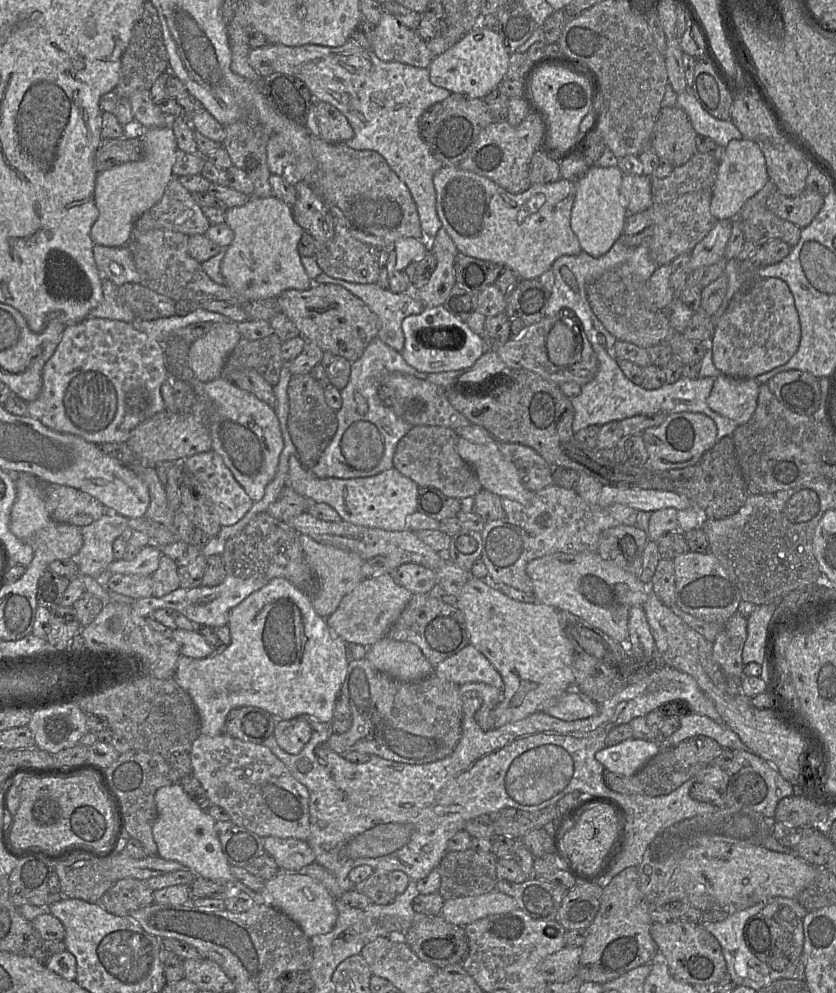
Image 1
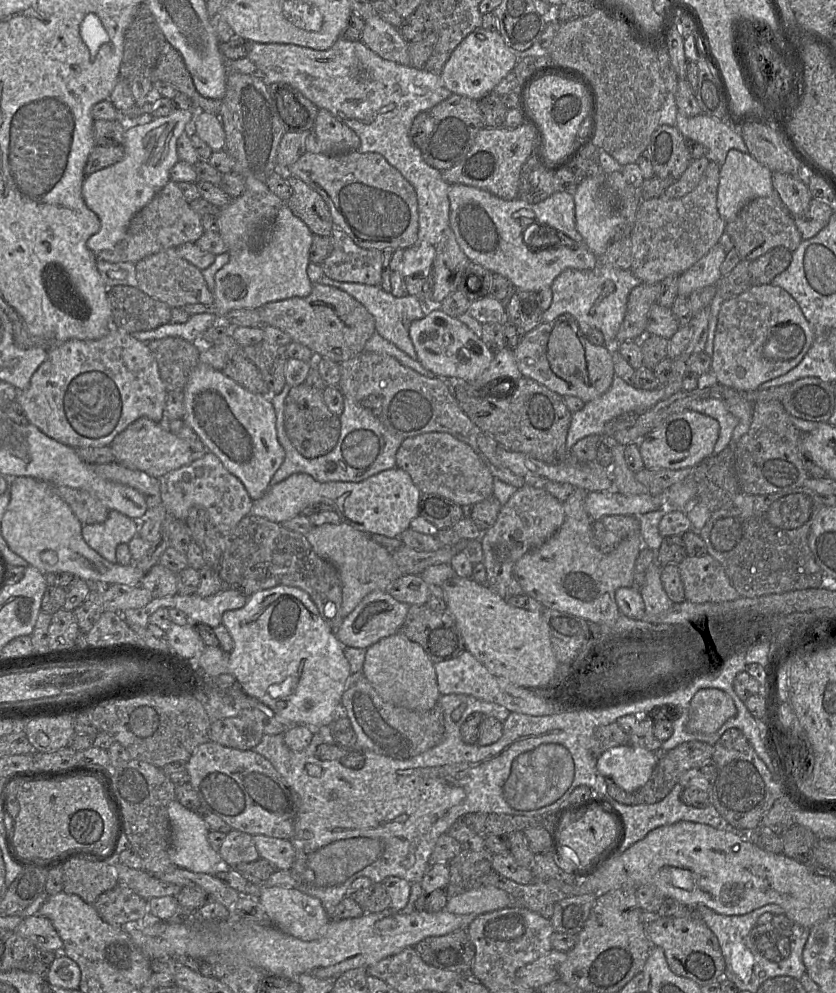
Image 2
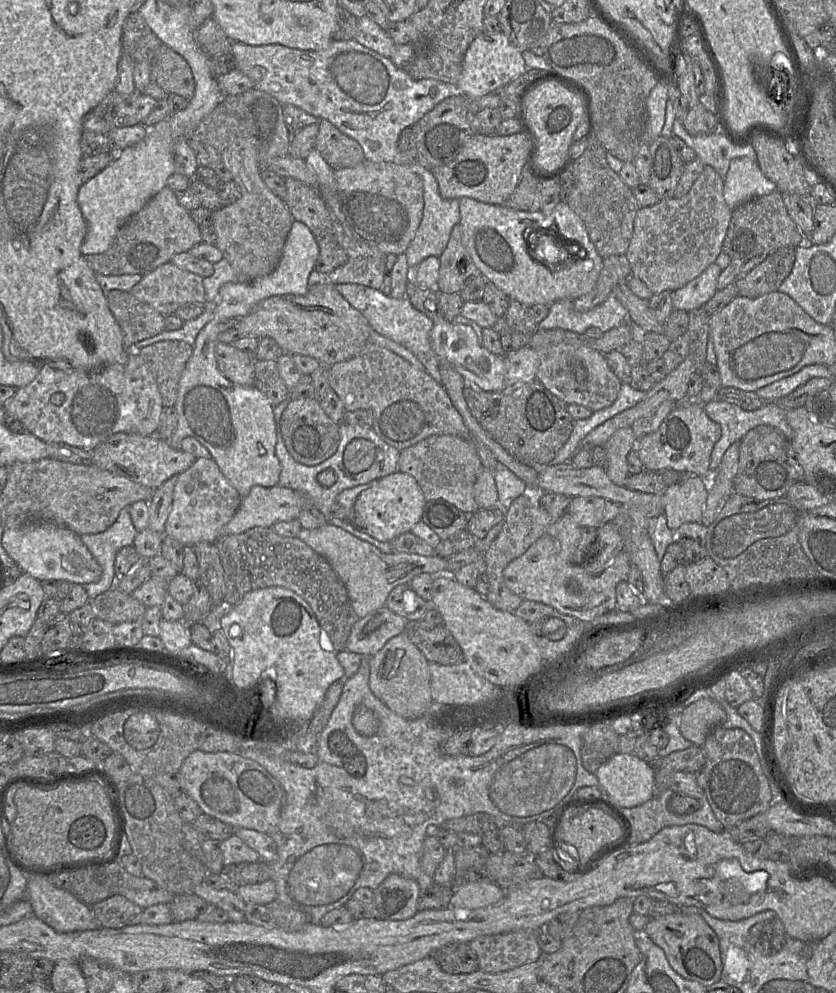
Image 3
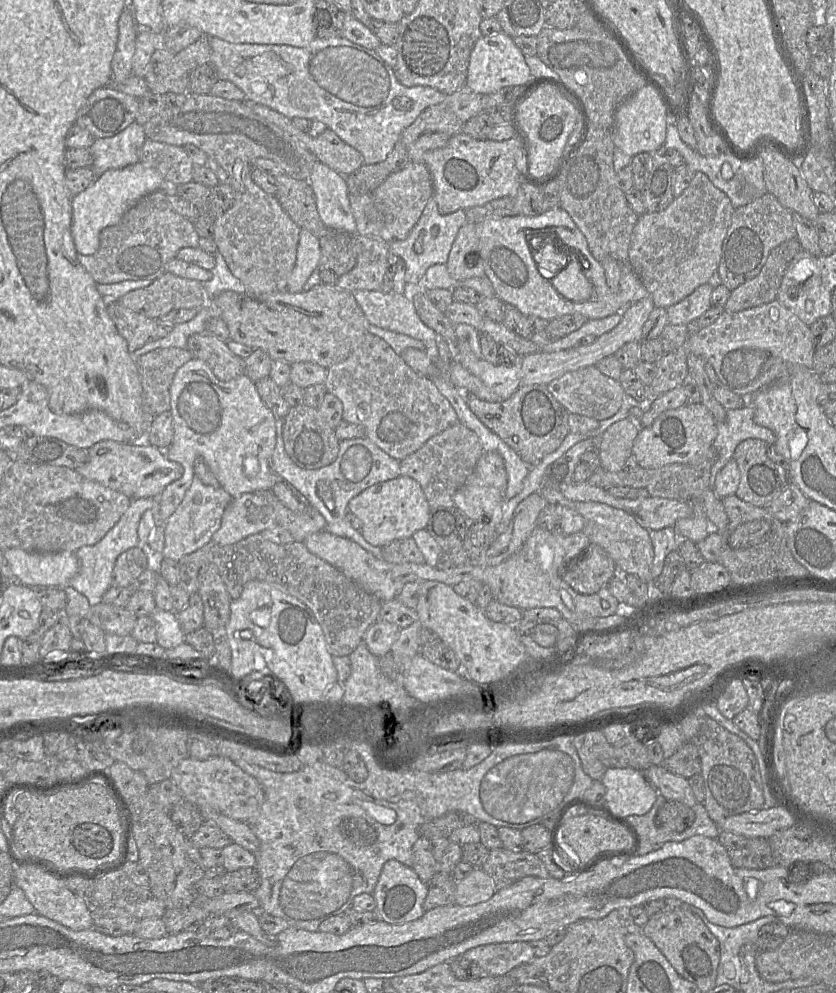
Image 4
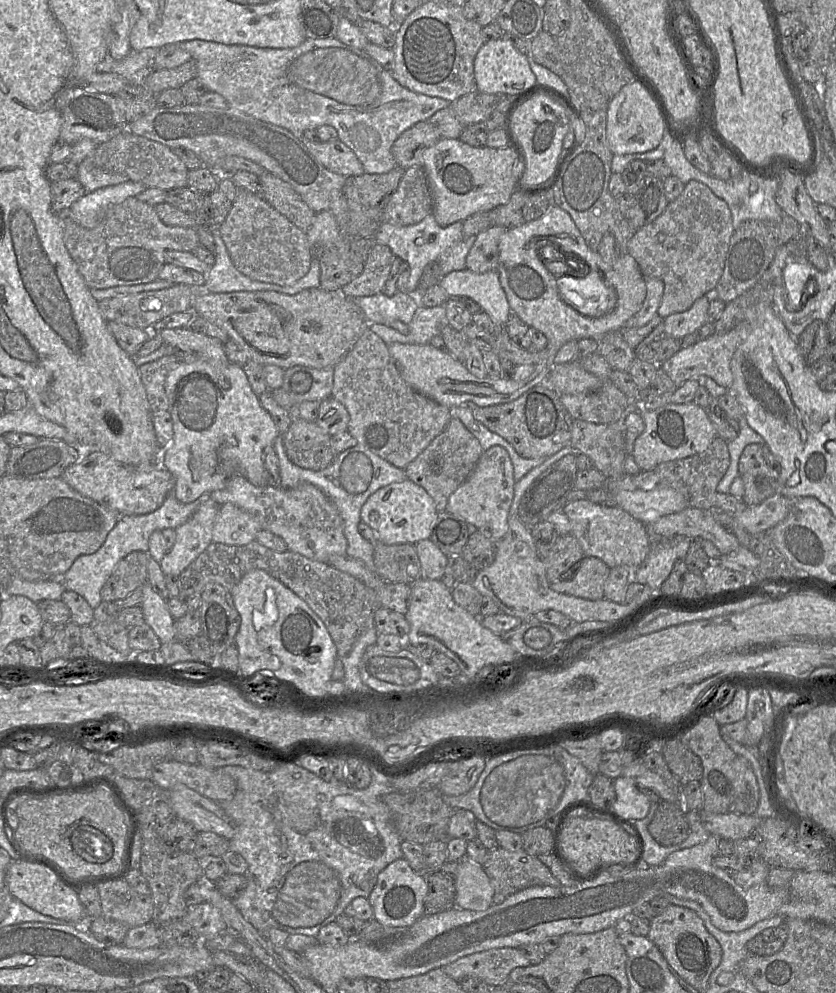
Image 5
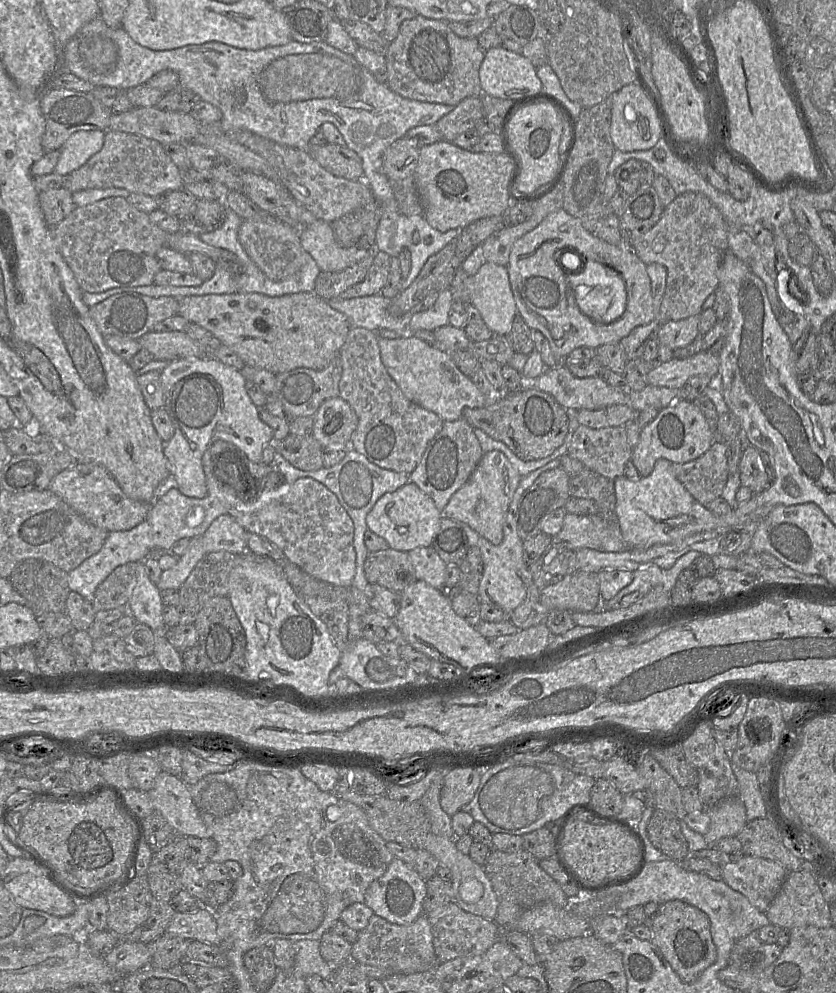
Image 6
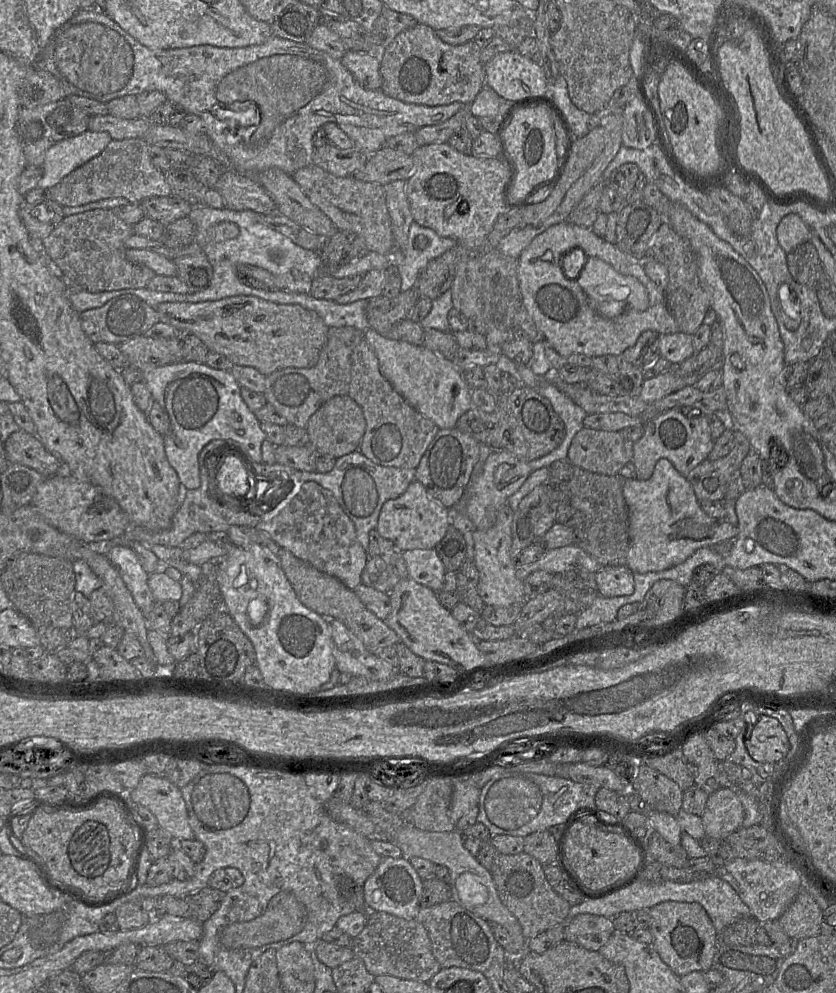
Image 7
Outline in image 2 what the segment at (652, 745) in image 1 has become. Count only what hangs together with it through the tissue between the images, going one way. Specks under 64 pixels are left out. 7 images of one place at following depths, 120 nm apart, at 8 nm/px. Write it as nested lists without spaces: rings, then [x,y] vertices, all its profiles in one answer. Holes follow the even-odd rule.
[[[626,743],[603,752],[597,769],[621,789],[634,792],[648,782],[656,764],[656,752]]]

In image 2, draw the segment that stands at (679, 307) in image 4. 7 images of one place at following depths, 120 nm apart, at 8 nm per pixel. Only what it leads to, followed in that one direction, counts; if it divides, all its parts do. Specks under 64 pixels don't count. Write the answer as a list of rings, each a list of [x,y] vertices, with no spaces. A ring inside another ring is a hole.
[[[717,243],[709,252],[679,276],[678,295],[689,297],[700,288],[716,285],[721,279],[720,267],[726,257],[724,247]]]

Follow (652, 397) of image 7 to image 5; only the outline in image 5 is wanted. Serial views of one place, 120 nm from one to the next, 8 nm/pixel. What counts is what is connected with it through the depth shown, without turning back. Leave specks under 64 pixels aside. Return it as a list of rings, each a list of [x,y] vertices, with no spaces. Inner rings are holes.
[[[743,320],[735,328],[723,334],[713,334],[710,337],[686,348],[681,348],[671,358],[658,364],[672,381],[679,387],[689,379],[712,378],[717,384],[729,389],[733,383],[730,368],[731,359],[738,346],[752,331],[752,324]]]

